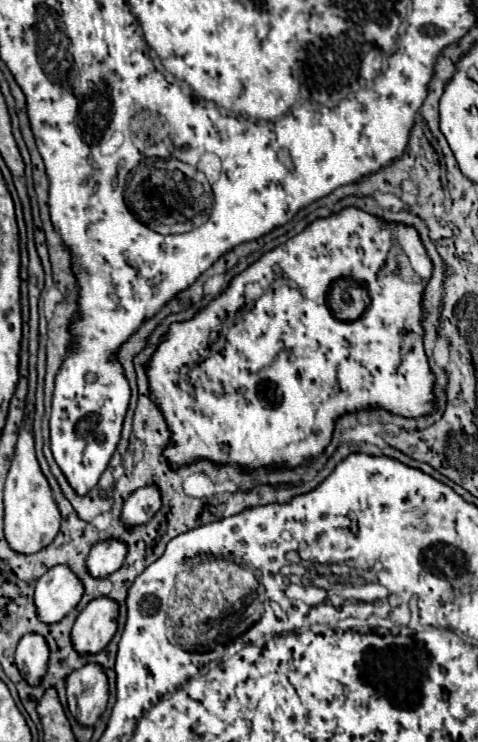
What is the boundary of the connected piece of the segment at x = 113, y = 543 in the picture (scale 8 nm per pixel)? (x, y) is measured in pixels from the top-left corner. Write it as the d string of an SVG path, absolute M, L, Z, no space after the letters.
M106 538L106 540L100 540L90 550L86 564L94 578L102 578L116 572L122 566L126 554L128 554L128 546L122 540Z

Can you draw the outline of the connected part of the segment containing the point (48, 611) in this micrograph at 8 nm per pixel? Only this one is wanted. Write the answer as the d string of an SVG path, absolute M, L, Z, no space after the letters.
M68 564L52 566L36 584L34 602L42 622L60 622L70 610L76 608L84 594L80 578Z

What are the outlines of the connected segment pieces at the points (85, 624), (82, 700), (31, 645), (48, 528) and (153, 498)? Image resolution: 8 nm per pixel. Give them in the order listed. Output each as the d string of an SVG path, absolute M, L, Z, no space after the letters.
M100 596L92 600L76 618L72 628L72 642L74 648L84 654L96 654L106 648L116 632L118 620L118 604L108 598Z
M84 664L68 676L68 708L82 726L94 726L106 708L106 674L100 664Z
M28 632L20 638L16 648L16 666L30 686L36 686L46 674L48 654L50 650L44 636L36 632Z
M28 400L26 416L22 430L18 432L18 442L16 442L16 452L6 476L6 486L4 486L4 534L8 544L22 554L34 554L42 548L46 548L58 534L60 528L60 510L58 504L52 496L52 488L46 480L46 476L40 470L40 464L36 460L34 452L34 438L32 438L32 416L28 412L34 412L32 400Z
M144 486L132 492L132 496L124 502L122 510L122 520L126 526L136 526L136 524L146 524L162 506L160 498L160 488L158 486Z

